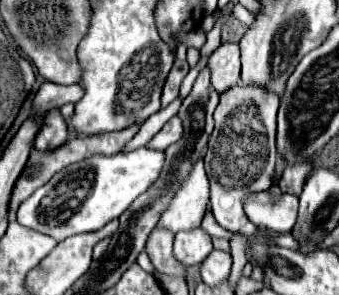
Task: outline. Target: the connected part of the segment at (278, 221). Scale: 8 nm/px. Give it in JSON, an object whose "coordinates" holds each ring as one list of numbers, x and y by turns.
{"coordinates":[[267,191,257,193,255,201,245,205,245,213,257,229,289,233,297,221,297,197,283,195,277,203,273,203]]}

